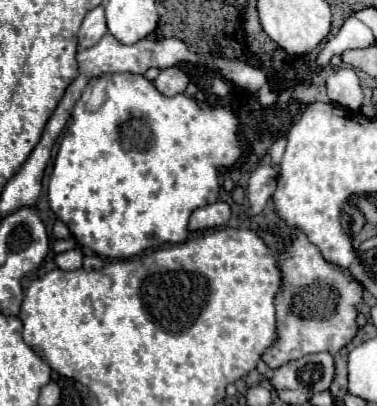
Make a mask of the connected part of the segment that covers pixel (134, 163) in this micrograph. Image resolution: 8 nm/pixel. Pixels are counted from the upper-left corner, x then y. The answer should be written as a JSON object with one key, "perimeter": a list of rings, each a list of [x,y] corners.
{"perimeter":[[[134,73],[112,75],[108,101],[96,113],[84,111],[86,101],[76,103],[72,123],[54,159],[48,185],[52,211],[70,227],[82,247],[100,257],[130,259],[144,249],[158,249],[160,243],[184,243],[192,211],[218,199],[218,169],[234,165],[242,155],[236,115],[222,107],[204,111],[184,93],[166,97],[152,81]]]}

